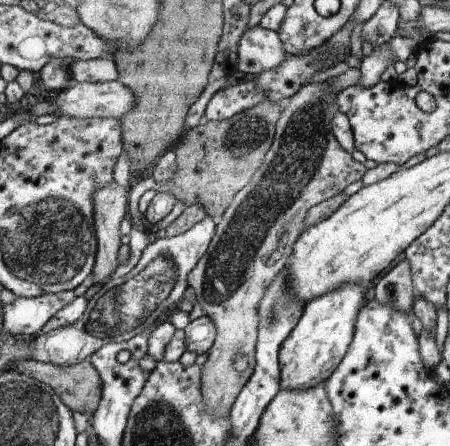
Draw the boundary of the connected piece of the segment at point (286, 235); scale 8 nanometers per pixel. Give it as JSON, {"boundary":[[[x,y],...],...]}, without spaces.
{"boundary":[[[328,79],[323,82],[310,83],[304,86],[302,90],[299,90],[294,96],[290,97],[288,106],[283,110],[279,122],[277,123],[277,133],[275,136],[275,143],[270,147],[260,170],[256,172],[254,178],[244,187],[236,198],[232,201],[232,204],[228,207],[228,210],[224,213],[221,220],[217,222],[216,236],[212,239],[208,252],[202,257],[202,260],[198,263],[198,266],[189,274],[190,287],[196,292],[196,299],[202,307],[204,315],[209,316],[214,320],[214,324],[217,328],[217,336],[214,342],[214,346],[208,352],[208,358],[201,368],[202,373],[202,392],[204,393],[204,406],[208,412],[212,412],[214,416],[218,418],[228,418],[230,416],[232,407],[238,398],[240,392],[243,391],[244,385],[251,379],[254,374],[257,365],[257,344],[259,339],[259,326],[260,326],[260,303],[264,300],[266,292],[270,285],[281,275],[284,271],[284,267],[289,264],[290,256],[295,250],[295,242],[300,238],[301,234],[305,231],[304,221],[306,220],[308,212],[311,208],[314,208],[317,204],[320,204],[326,200],[338,196],[338,194],[348,189],[350,184],[358,181],[364,174],[366,174],[366,166],[363,163],[358,162],[352,158],[352,153],[340,144],[340,141],[336,138],[334,132],[332,132],[332,120],[336,118],[336,114],[340,112],[340,104],[338,104],[338,96],[341,92],[332,92],[332,86],[328,84]]]}

